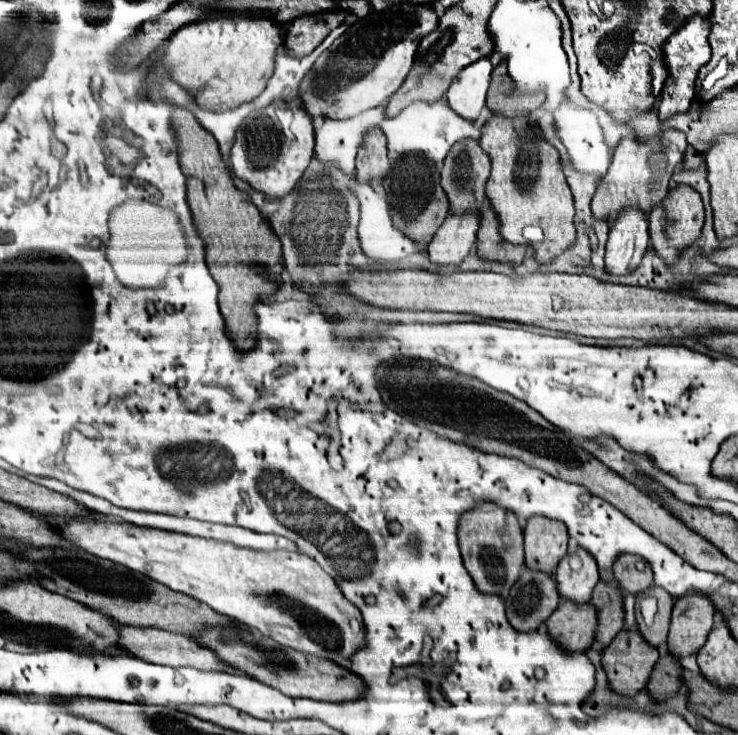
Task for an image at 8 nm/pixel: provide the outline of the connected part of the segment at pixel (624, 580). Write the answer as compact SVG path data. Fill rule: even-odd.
M620 555L614 563L614 577L628 593L640 593L654 583L652 567L638 555Z

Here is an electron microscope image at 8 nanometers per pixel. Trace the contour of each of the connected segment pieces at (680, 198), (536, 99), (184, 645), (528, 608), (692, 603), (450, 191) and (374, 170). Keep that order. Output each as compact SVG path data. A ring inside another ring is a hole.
M678 185L668 191L668 195L660 205L654 205L654 209L648 215L648 221L650 221L650 241L652 241L650 247L656 249L656 253L666 263L674 263L676 257L700 237L704 225L702 197L700 193L696 193L696 189L688 185Z
M504 61L496 65L492 71L492 83L488 89L488 107L494 113L502 113L506 117L526 115L538 109L544 101L544 93L518 93L514 91L512 79L508 77Z
M124 627L124 629L120 629L120 645L124 649L128 649L134 657L148 661L148 663L158 663L158 665L168 665L168 667L194 667L194 669L204 669L204 671L226 671L226 673L236 671L226 661L216 659L216 653L212 653L212 649L198 645L190 637L178 635L178 633L168 633L162 629Z
M524 567L524 573L520 573L516 585L512 585L510 595L504 597L504 601L512 627L518 631L532 631L554 613L560 593L554 577Z
M688 591L684 597L676 599L668 633L670 653L676 657L696 653L706 643L714 625L714 615L716 607L704 593Z
M472 139L458 141L450 149L442 167L442 187L450 199L450 209L454 213L480 209L484 201L484 185L488 181L488 175L490 175L490 157L484 153L484 149L480 149L480 143Z
M372 129L364 135L364 141L358 149L356 157L356 179L362 181L376 181L382 179L390 169L386 137L380 129Z

